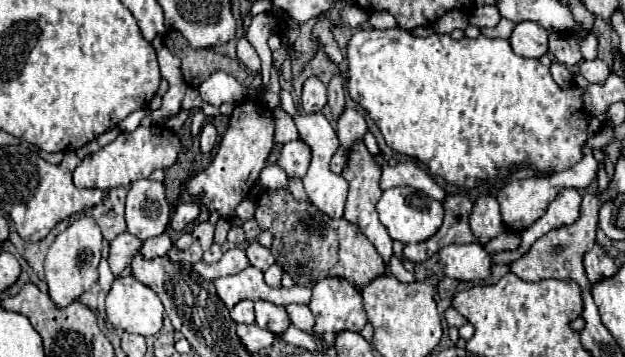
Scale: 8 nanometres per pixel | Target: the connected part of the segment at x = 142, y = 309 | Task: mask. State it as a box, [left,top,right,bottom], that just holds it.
[105,277,163,337]

